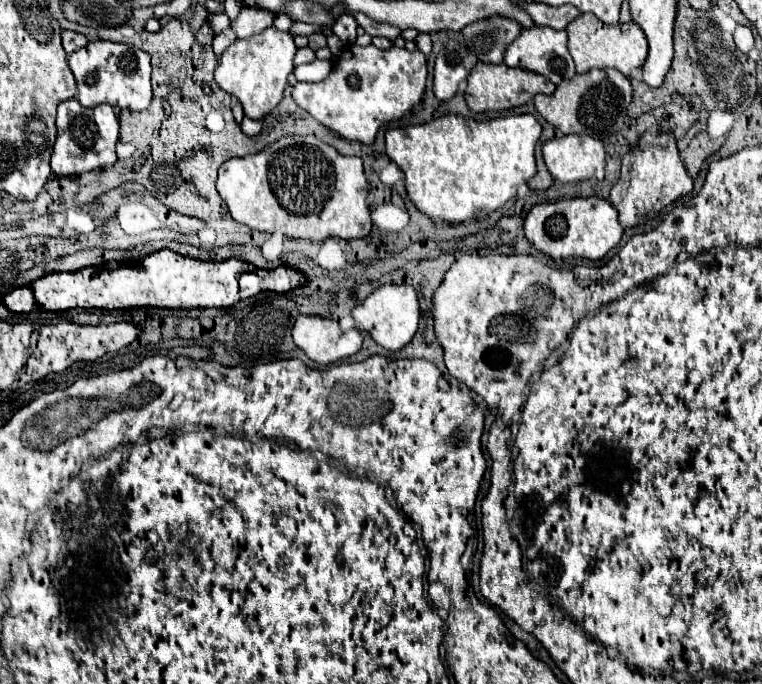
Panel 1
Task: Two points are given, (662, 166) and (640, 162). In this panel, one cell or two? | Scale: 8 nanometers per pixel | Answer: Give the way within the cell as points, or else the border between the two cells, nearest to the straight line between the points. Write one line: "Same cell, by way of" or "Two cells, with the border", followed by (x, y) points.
Same cell, by way of (651, 168)

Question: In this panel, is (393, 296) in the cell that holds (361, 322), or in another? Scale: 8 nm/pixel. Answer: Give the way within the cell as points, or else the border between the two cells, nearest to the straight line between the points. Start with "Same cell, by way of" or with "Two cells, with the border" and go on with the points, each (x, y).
Same cell, by way of (380, 316)

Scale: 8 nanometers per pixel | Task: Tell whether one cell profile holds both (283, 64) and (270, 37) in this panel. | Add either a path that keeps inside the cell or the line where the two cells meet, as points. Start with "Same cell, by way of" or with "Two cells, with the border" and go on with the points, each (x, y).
Same cell, by way of (279, 50)

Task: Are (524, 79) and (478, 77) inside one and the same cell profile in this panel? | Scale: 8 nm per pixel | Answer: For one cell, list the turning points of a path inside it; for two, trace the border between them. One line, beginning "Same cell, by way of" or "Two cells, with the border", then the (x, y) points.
Same cell, by way of (501, 82)

